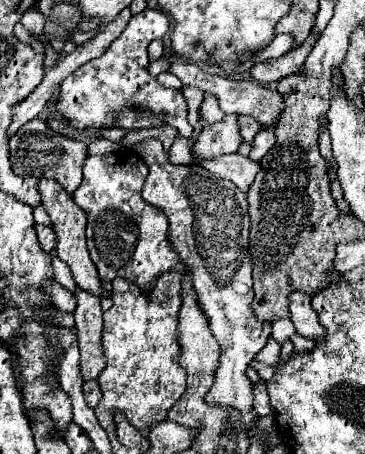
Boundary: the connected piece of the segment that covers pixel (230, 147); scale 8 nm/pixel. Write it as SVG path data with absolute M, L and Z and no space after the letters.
M224 115L220 121L208 125L204 117L198 117L198 123L202 125L202 131L198 135L198 143L194 147L194 157L198 159L210 159L224 153L236 153L242 137L240 137L240 125L238 115Z

